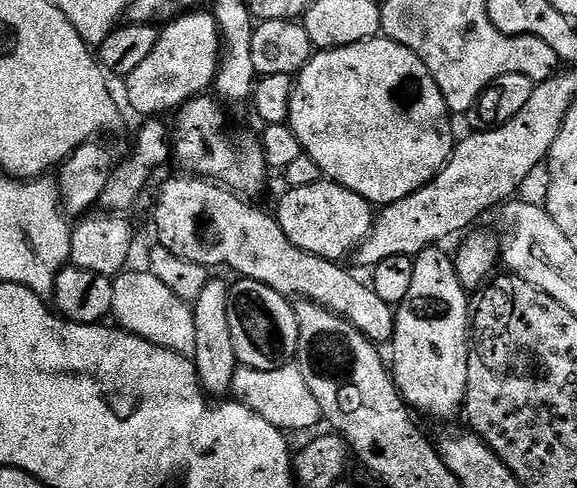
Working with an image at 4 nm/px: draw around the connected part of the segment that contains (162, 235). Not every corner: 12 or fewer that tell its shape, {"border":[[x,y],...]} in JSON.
{"border":[[178,175],[158,244],[342,316],[371,342],[394,304],[340,262],[298,251],[272,214]]}

